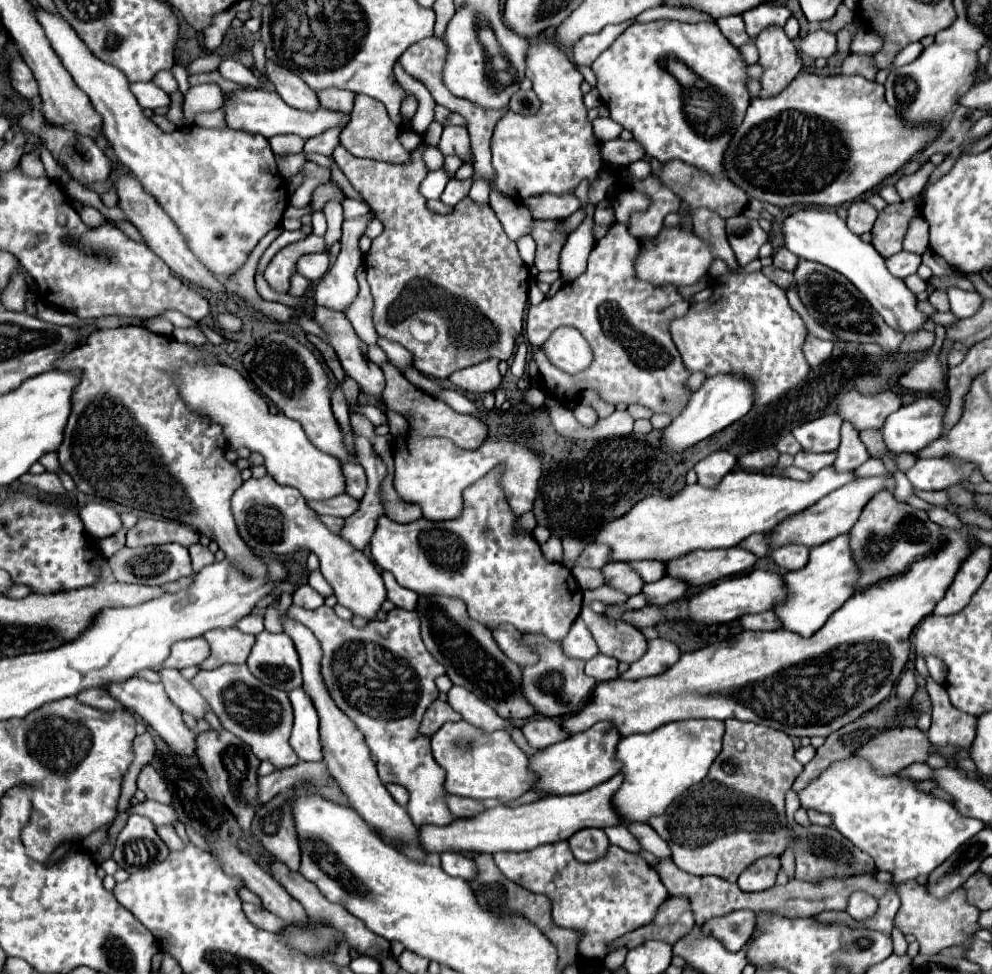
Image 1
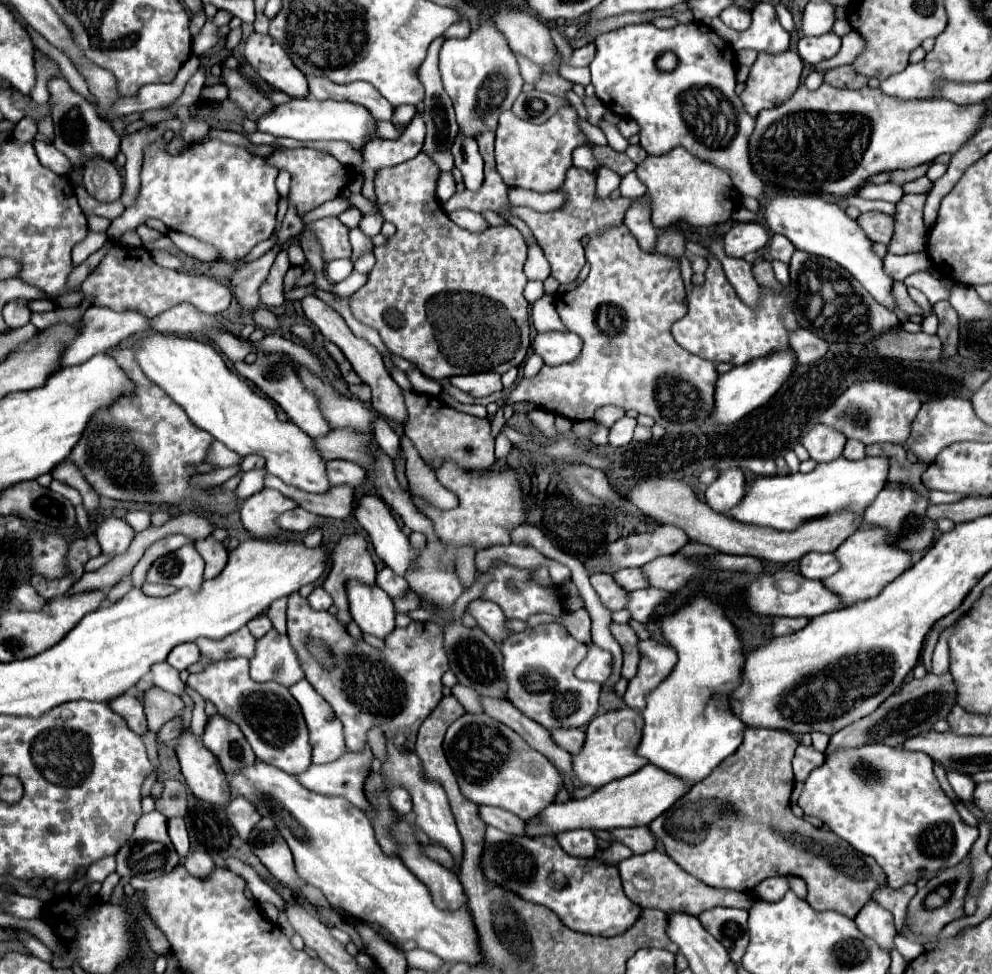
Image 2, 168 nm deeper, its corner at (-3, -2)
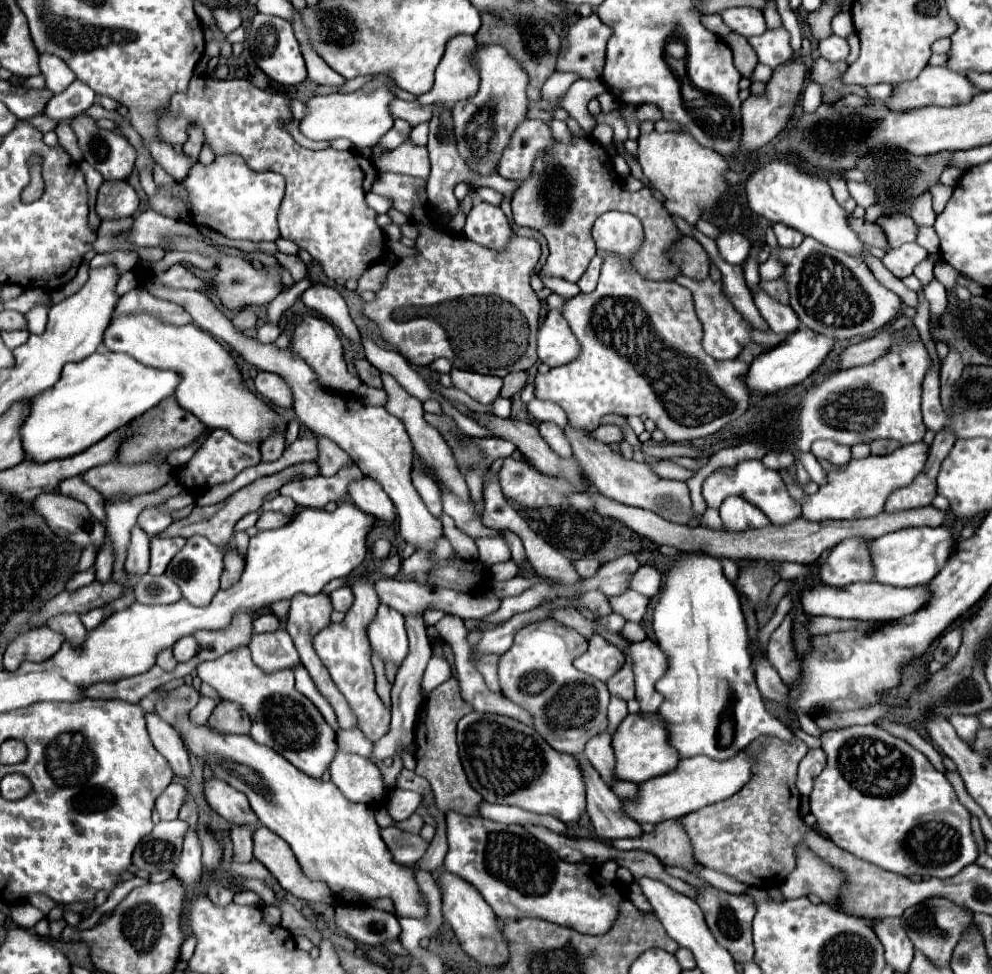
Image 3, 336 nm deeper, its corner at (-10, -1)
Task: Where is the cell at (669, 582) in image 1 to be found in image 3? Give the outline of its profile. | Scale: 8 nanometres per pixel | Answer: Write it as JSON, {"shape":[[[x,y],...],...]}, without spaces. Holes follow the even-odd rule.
{"shape":[[[627,591],[623,595],[617,595],[617,597],[611,597],[611,607],[615,613],[623,615],[627,621],[641,621],[645,611],[647,611],[647,605],[649,605],[649,597],[643,597],[641,593],[635,593],[635,591]]]}

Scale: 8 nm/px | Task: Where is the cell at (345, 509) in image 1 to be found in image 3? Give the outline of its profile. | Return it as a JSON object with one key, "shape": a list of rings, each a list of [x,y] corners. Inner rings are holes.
{"shape":[[[349,465],[333,477],[317,475],[303,481],[289,481],[279,489],[279,493],[289,495],[301,507],[323,509],[331,501],[339,503],[347,495],[347,485],[359,477],[363,477],[363,473],[355,465]]]}

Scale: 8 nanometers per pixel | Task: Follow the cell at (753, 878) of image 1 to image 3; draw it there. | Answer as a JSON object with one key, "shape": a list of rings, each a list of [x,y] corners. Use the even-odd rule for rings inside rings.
{"shape":[[[801,847],[801,861],[795,871],[787,877],[781,887],[785,899],[797,899],[809,893],[815,893],[823,903],[833,903],[839,893],[839,883],[843,885],[843,875],[813,855],[809,849]]]}

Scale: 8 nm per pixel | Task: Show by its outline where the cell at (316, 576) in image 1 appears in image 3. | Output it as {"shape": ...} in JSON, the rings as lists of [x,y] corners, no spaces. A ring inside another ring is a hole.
{"shape":[[[349,575],[347,585],[351,587],[353,597],[355,597],[351,609],[347,611],[347,615],[341,623],[331,623],[327,629],[319,631],[313,637],[313,649],[319,655],[321,663],[327,667],[327,671],[331,673],[331,679],[335,681],[339,691],[349,701],[351,709],[355,711],[357,727],[365,733],[367,739],[377,741],[379,737],[383,737],[387,733],[389,719],[391,719],[389,709],[381,703],[379,695],[375,693],[375,673],[373,673],[373,665],[371,665],[369,639],[365,633],[367,625],[371,623],[371,619],[377,613],[379,597],[375,597],[375,581],[371,577]]]}

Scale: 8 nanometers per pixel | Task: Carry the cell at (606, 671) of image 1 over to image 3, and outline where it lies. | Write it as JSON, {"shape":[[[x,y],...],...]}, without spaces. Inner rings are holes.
{"shape":[[[593,635],[589,639],[589,649],[575,659],[575,669],[601,681],[607,681],[621,669],[623,661],[625,657],[615,645],[611,645],[599,635]]]}

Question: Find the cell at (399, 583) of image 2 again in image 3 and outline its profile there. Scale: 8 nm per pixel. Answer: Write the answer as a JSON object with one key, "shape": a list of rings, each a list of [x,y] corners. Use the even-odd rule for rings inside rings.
{"shape":[[[391,555],[387,559],[383,559],[383,565],[379,567],[379,571],[385,575],[385,577],[395,577],[401,569],[401,559],[399,555]]]}

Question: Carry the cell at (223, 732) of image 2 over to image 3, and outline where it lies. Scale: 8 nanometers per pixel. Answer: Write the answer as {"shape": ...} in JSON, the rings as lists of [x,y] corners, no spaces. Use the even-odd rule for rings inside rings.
{"shape":[[[221,701],[207,725],[211,725],[211,729],[215,729],[217,733],[237,733],[237,735],[247,735],[249,733],[249,727],[251,727],[251,721],[249,717],[241,711],[241,707],[237,703],[231,703],[231,701]]]}

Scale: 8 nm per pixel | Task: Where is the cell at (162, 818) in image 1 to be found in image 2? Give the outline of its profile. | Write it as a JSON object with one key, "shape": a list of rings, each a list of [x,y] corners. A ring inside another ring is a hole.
{"shape":[[[170,818],[168,820],[168,832],[172,838],[172,844],[180,858],[186,858],[190,854],[190,842],[188,842],[188,830],[184,824],[184,818]]]}

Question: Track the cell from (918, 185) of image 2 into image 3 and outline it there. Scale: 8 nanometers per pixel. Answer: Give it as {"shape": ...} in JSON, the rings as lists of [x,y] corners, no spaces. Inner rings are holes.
{"shape":[[[937,183],[937,185],[933,185],[933,189],[929,193],[933,197],[933,211],[935,213],[941,213],[945,209],[951,193],[953,193],[953,187],[947,187],[943,183]]]}

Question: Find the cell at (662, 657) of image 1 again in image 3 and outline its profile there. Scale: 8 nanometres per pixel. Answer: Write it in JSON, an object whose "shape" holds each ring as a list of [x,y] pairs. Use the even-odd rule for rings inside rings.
{"shape":[[[651,639],[631,643],[629,653],[635,673],[635,699],[641,705],[641,713],[657,713],[663,697],[655,691],[655,681],[659,681],[663,669],[667,669],[667,655],[663,655],[663,649]]]}

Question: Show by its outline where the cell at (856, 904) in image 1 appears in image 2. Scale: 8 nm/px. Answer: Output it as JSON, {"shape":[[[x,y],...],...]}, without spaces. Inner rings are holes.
{"shape":[[[868,902],[868,906],[864,906],[860,910],[860,914],[856,916],[856,926],[860,932],[864,932],[872,940],[876,940],[876,944],[882,950],[886,950],[886,952],[894,950],[894,936],[898,934],[894,928],[894,918],[880,904]]]}

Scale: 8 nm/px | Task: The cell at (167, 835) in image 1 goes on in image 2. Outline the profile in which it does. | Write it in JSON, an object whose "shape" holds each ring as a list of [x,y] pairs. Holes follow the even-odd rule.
{"shape":[[[192,852],[188,858],[182,860],[182,866],[194,876],[194,878],[206,878],[214,868],[214,860],[208,854],[196,854]]]}

